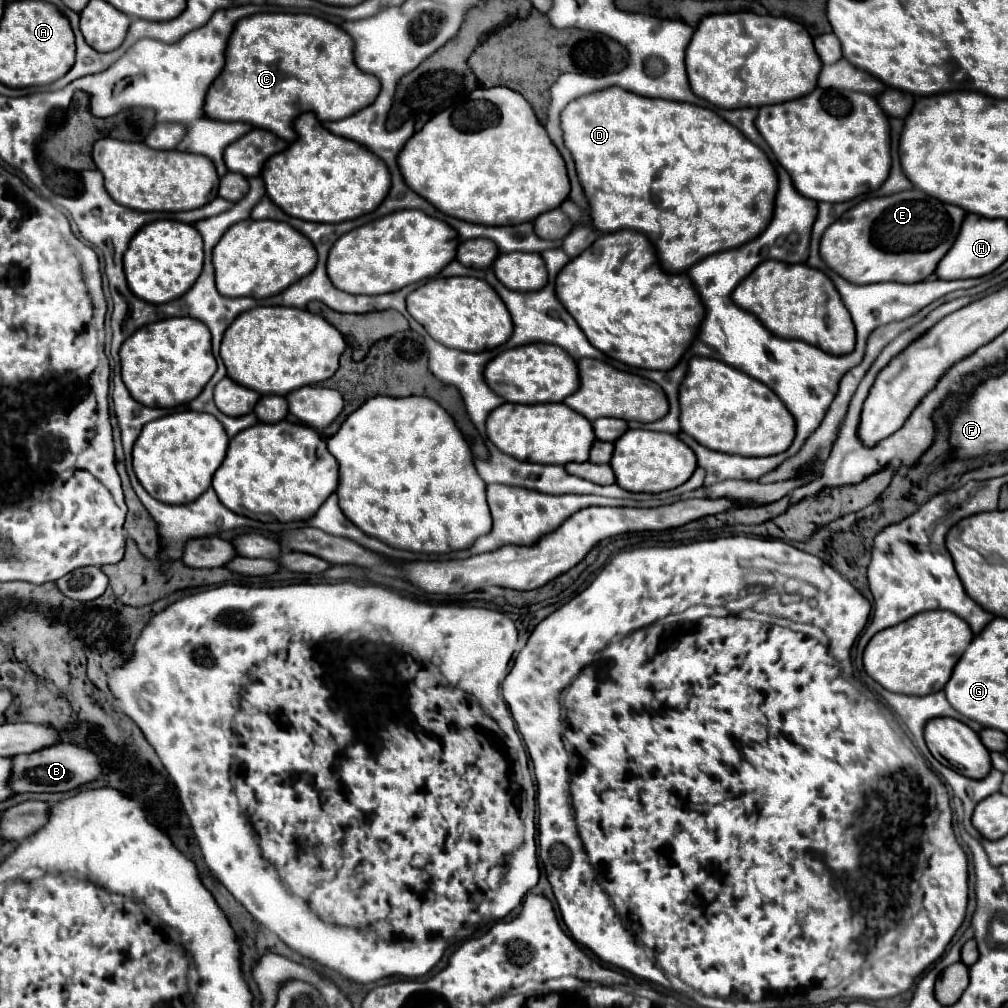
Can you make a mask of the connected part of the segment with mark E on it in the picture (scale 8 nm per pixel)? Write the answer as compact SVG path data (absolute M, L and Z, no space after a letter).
M922 190L866 198L834 224L820 242L822 260L852 284L920 282L928 278L958 236L966 212L960 206L930 198Z

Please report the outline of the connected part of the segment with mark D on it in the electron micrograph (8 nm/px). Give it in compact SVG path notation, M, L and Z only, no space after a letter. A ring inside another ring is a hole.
M612 86L612 88L604 88L594 94L586 94L582 98L572 100L560 114L560 128L562 128L564 146L570 150L572 158L574 158L584 196L588 198L590 220L592 220L594 228L600 232L616 232L616 230L624 230L624 228L640 230L654 244L658 258L660 258L660 266L664 266L664 270L670 274L682 274L690 266L694 266L696 262L700 262L702 258L706 258L710 254L732 250L732 248L742 246L744 242L750 242L768 226L768 222L772 218L778 180L776 180L776 174L774 174L774 168L772 168L768 156L756 144L752 144L738 128L734 128L730 122L726 122L724 118L720 118L716 112L712 112L708 108L702 108L696 104L686 104L686 102L644 98L644 96L632 94L624 88Z

